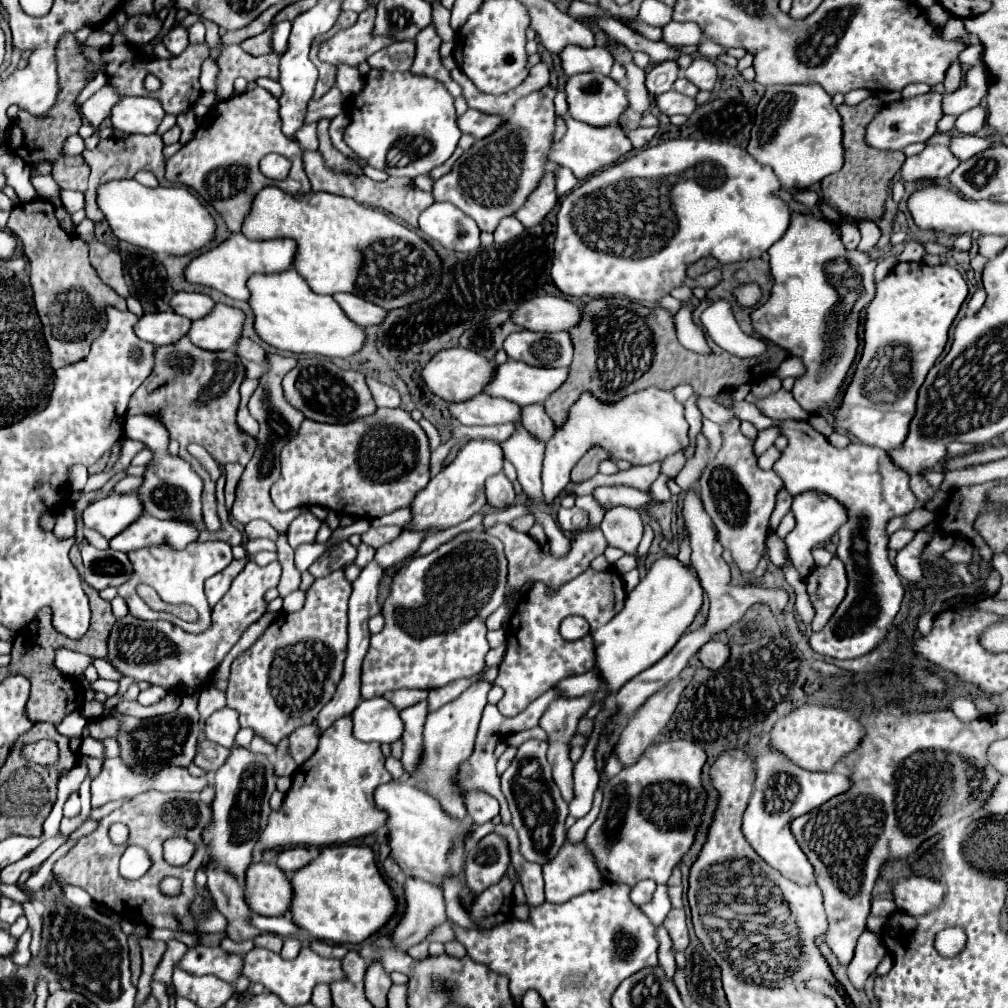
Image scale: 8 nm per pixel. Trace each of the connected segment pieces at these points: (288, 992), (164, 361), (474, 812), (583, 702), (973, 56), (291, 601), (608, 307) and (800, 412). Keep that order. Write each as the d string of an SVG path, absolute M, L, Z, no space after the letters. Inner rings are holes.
M252 948L246 956L244 956L244 968L242 974L246 974L250 978L252 984L262 982L272 994L280 996L284 1004L288 1006L300 1006L310 1002L312 996L312 988L316 984L330 984L332 980L338 980L342 974L340 968L340 960L328 960L328 958L320 958L318 954L314 954L310 948L302 948L300 954L294 960L282 960L278 954L268 952L264 948Z
M182 338L176 344L156 348L156 364L152 374L146 378L146 388L138 388L136 396L128 406L128 414L144 414L154 412L160 414L164 424L170 430L170 436L180 442L180 456L196 468L200 478L204 480L204 522L210 532L220 530L220 518L216 512L216 484L210 480L206 470L200 466L196 458L190 458L188 444L202 444L218 464L238 462L248 464L254 450L258 448L258 440L246 434L238 422L236 412L240 404L240 384L246 378L246 368L236 350L226 352L208 352L190 342L190 338ZM216 374L218 374L218 392L216 392Z
M484 792L466 794L464 804L468 808L468 816L474 820L476 826L490 822L494 816L498 816L498 802Z
M598 692L598 694L586 696L586 698L574 698L574 700L558 698L558 700L554 700L554 702L546 708L546 712L542 714L542 718L540 718L540 722L538 722L538 726L544 728L544 730L548 732L548 736L550 736L548 762L550 762L550 766L552 766L552 778L554 778L556 786L560 788L562 798L564 798L568 804L570 804L570 800L574 798L574 790L572 790L572 766L574 766L574 764L572 764L570 758L568 758L568 750L570 750L570 748L568 748L568 740L574 736L580 716L586 714L586 710L592 706L594 700L602 700L604 696L606 696L604 692Z
M978 44L978 46L968 46L962 54L960 54L960 60L962 62L970 62L970 66L984 66L984 46Z
M296 590L296 592L292 592L292 594L288 594L288 596L284 598L282 610L284 610L284 612L294 612L294 610L300 610L302 604L304 604L304 592Z
M598 298L584 308L584 324L580 328L572 328L570 336L576 348L576 356L570 364L570 376L566 384L562 384L546 402L546 414L552 418L554 426L560 428L568 420L568 412L572 404L580 398L580 394L590 392L598 400L606 404L614 404L628 394L644 390L648 386L656 386L662 390L670 390L672 368L676 366L676 386L690 384L698 396L718 396L724 390L738 388L742 384L752 384L762 376L770 374L778 368L778 364L788 356L788 352L780 346L770 346L762 358L738 358L708 340L712 348L710 354L696 354L680 346L676 338L674 316L664 308L646 308L628 298Z
M782 388L764 398L758 398L754 404L764 416L772 420L788 420L788 418L808 420L810 418L810 414L804 408L800 408L800 404L792 398L792 392L786 392Z

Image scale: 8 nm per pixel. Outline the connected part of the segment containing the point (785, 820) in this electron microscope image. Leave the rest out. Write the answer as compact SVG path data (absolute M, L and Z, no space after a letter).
M762 746L756 754L756 780L754 780L754 792L748 804L748 810L744 814L742 832L748 840L748 844L754 848L754 852L776 872L780 872L784 878L796 882L796 884L814 884L814 868L808 862L808 858L800 852L800 846L796 844L788 824L790 820L822 806L830 798L848 792L852 788L852 780L846 774L830 774L830 772L810 772L800 766L796 766L792 760L788 760L782 752L778 752L772 746Z

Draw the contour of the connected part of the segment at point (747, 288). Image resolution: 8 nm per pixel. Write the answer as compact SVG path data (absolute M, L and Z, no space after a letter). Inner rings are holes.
M754 282L738 286L732 294L734 294L736 304L738 304L740 308L754 308L762 298L762 290L760 290L760 286L758 286L758 284L754 284Z

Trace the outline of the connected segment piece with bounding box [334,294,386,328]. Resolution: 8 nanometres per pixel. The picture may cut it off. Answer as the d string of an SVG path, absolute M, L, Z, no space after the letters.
M334 294L336 302L344 308L346 316L360 324L360 326L376 326L376 324L382 324L384 318L386 318L386 310L372 304L372 302L366 302L362 300L360 296L354 296L354 294Z

